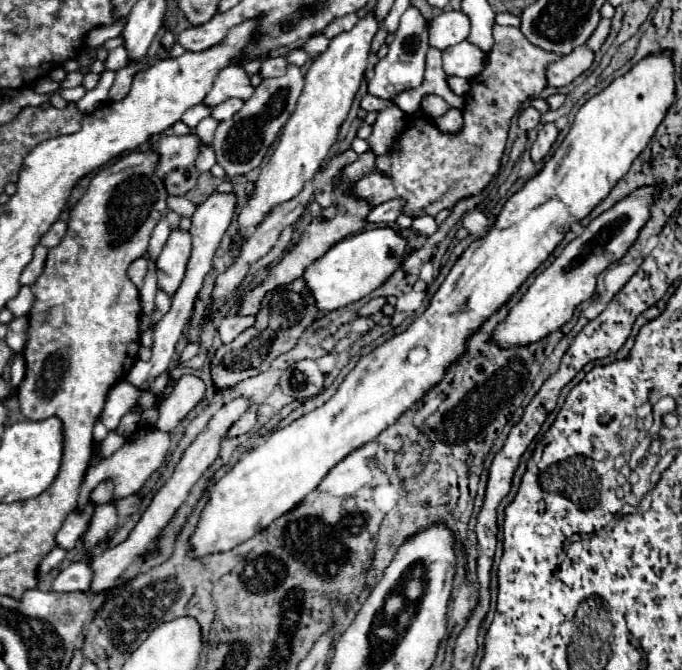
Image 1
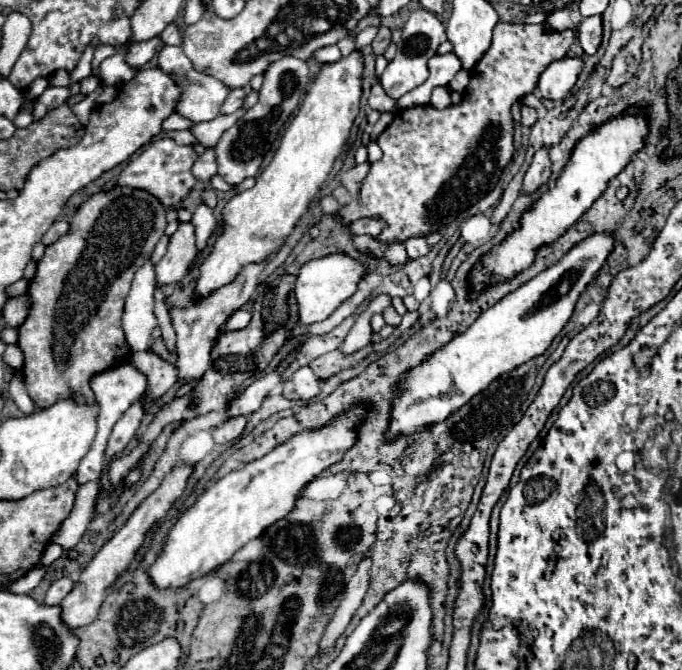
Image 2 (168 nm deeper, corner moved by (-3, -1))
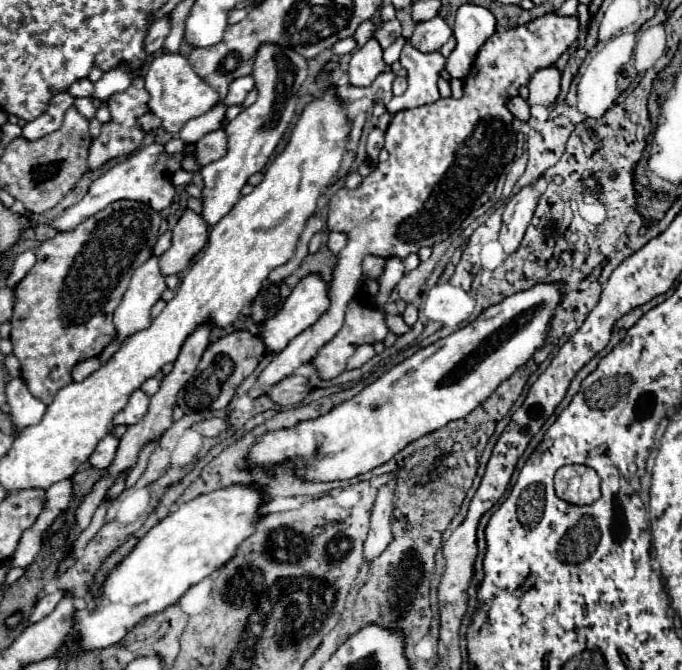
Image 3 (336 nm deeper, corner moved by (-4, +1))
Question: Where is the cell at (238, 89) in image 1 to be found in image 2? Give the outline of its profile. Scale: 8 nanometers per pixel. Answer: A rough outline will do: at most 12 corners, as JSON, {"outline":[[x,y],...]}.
{"outline":[[164,46],[158,66],[182,88],[176,112],[194,120],[220,114],[228,86],[194,70],[182,48]]}

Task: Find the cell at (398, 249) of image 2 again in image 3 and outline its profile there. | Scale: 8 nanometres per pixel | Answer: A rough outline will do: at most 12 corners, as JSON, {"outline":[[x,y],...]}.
{"outline":[[389,258],[381,274],[375,306],[381,310],[403,278],[403,262]]}

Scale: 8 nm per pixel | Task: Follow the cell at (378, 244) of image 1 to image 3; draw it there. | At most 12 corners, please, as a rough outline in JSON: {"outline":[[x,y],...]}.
{"outline":[[305,276],[275,316],[257,324],[277,354],[329,306],[327,284]]}

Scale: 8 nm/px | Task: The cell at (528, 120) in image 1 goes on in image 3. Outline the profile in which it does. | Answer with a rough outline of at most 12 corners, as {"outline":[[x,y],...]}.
{"outline":[[521,96],[507,100],[507,110],[521,122],[529,120],[529,104]]}

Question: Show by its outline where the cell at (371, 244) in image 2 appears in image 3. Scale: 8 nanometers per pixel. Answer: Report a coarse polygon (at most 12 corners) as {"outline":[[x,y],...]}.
{"outline":[[377,256],[363,260],[363,276],[377,280],[385,268],[385,260]]}

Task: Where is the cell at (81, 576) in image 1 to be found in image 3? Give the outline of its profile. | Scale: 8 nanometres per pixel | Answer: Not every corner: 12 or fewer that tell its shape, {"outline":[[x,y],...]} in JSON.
{"outline":[[63,592],[43,596],[35,604],[29,624],[43,620],[55,610]]}

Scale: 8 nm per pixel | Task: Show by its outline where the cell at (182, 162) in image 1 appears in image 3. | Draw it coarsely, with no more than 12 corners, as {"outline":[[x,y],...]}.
{"outline":[[139,148],[105,170],[51,226],[71,232],[117,200],[165,210],[181,154]]}

